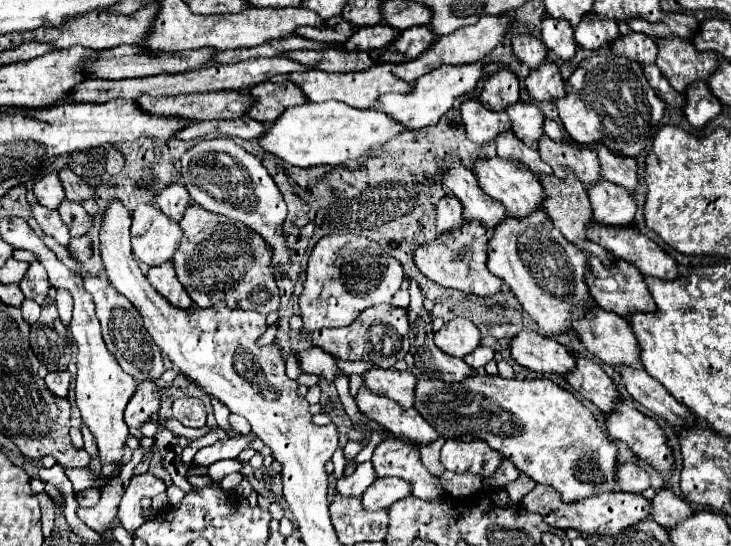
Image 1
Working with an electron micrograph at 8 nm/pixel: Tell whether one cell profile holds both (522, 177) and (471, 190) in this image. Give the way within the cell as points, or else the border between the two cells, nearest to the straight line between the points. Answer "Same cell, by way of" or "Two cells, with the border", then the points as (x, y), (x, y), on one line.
Two cells, with the border (473, 171), (477, 181), (479, 181), (479, 185), (481, 185), (482, 192), (502, 203), (508, 216)

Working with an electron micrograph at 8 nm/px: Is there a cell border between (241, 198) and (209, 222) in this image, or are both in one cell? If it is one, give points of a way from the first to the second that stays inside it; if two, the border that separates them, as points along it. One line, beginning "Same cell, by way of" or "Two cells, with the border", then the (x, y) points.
Two cells, with the border (191, 203), (200, 205), (211, 213), (218, 213), (219, 215), (229, 217), (230, 220), (245, 224), (246, 228), (260, 233), (261, 237), (270, 245)

